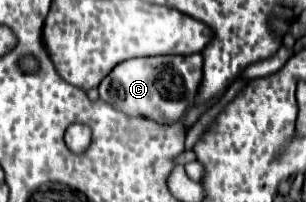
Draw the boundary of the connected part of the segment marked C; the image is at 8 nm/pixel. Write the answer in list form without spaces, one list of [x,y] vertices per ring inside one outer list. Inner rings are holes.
[[[201,54],[191,56],[147,56],[119,62],[99,84],[101,100],[125,110],[125,114],[147,116],[157,122],[173,122],[193,104],[203,74]]]

